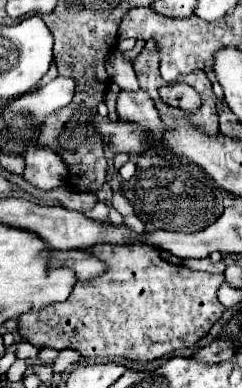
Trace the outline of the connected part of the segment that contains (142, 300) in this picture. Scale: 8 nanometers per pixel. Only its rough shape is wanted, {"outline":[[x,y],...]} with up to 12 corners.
{"outline":[[135,245],[19,317],[19,335],[85,357],[191,347],[225,307],[223,275]]}

